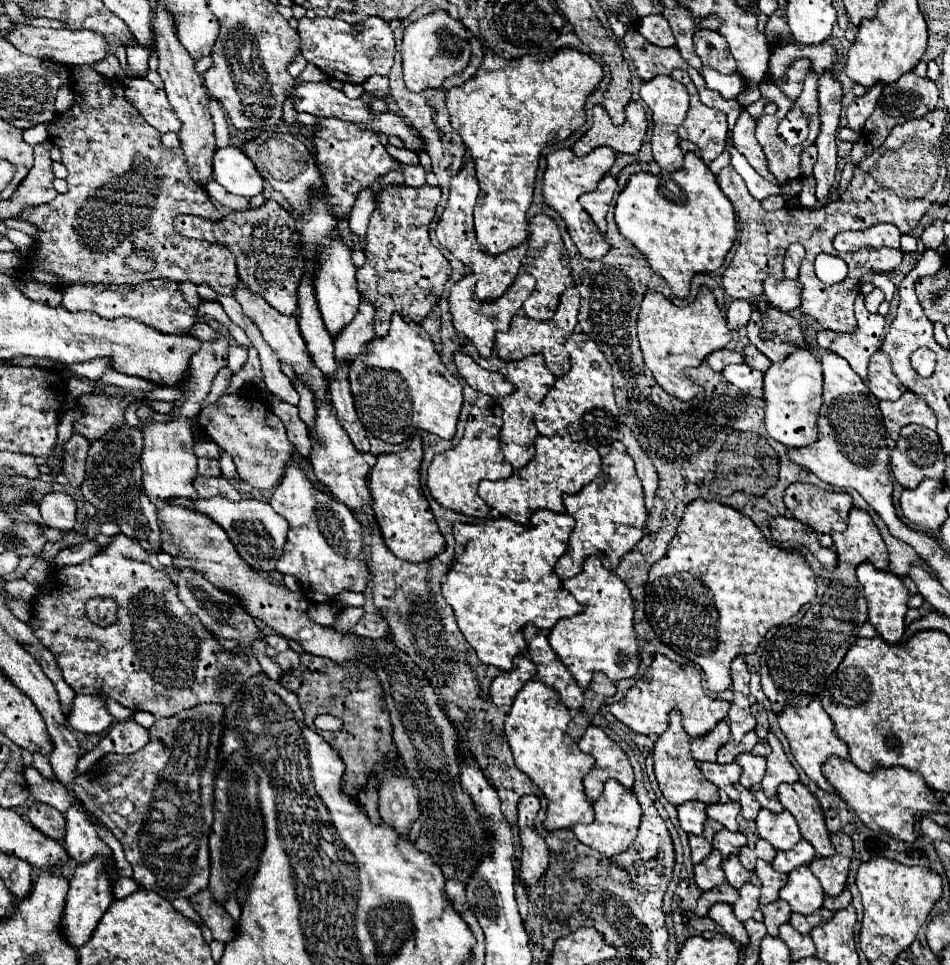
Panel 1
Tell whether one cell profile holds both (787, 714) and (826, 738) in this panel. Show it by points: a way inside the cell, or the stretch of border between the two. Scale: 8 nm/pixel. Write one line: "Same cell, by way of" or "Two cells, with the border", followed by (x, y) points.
Same cell, by way of (803, 722), (823, 730)

